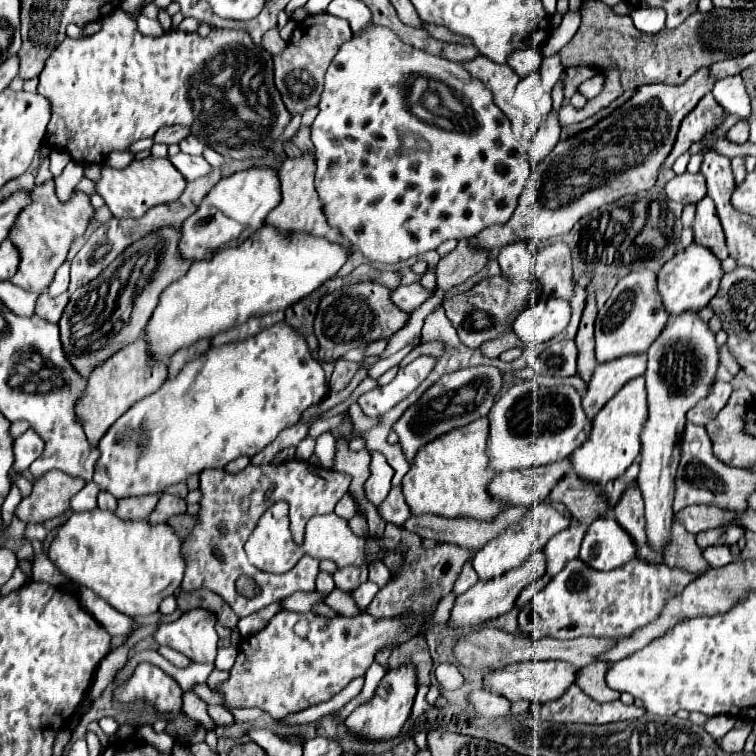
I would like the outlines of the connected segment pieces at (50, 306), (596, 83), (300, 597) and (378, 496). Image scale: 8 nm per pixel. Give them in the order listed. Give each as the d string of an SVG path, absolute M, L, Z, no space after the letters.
M42 292L38 302L36 302L36 314L48 322L54 322L58 324L64 308L68 304L68 294L62 294L62 296L56 296L56 298L50 298L48 292Z
M598 74L598 76L590 78L590 80L586 80L584 84L580 84L580 86L578 86L578 92L580 92L580 94L584 94L584 96L590 100L590 98L594 98L594 96L598 96L598 94L600 94L602 84L604 84L604 78Z
M316 590L314 592L296 592L290 598L282 600L284 610L294 610L294 612L310 612L314 602L322 602L324 596L320 596Z
M372 452L372 462L370 462L370 478L364 484L364 492L368 502L382 504L382 500L388 496L390 492L390 482L392 482L394 470L390 468L390 464L386 462L384 454L380 452Z

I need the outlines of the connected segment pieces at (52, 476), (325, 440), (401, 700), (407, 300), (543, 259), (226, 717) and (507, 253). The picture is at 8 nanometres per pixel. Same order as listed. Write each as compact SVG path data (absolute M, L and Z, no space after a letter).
M46 472L32 484L30 496L22 498L14 516L22 522L44 522L64 514L70 508L70 498L84 488L82 478L66 476L64 472Z
M330 432L322 434L316 438L316 450L314 450L314 456L318 456L318 462L322 468L328 468L332 470L332 462L334 462L334 436Z
M404 664L400 668L392 668L380 680L374 696L346 718L346 726L352 734L358 734L362 738L372 738L372 740L394 738L410 716L414 696L416 696L416 666Z
M414 282L414 284L410 284L410 286L398 286L398 288L394 290L394 294L392 294L392 302L394 302L400 310L404 310L404 312L414 312L414 310L416 310L422 302L426 302L432 294L434 294L434 290L428 292L428 290L422 288L418 282Z
M566 244L544 246L542 250L533 250L535 278L542 282L541 298L572 296L572 258Z
M208 706L208 716L214 720L214 724L230 724L234 720L234 716L222 706Z
M514 242L500 250L498 256L500 264L500 276L504 276L508 282L518 284L522 280L530 280L532 276L532 254L528 250L526 242Z

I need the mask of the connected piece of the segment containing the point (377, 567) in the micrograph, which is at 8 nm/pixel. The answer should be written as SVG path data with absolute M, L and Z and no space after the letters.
M376 561L368 565L368 579L376 583L380 588L388 583L391 573L382 561Z

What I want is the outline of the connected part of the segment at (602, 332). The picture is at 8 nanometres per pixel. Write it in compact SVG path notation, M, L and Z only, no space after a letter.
M638 270L624 276L612 296L606 300L604 308L596 318L596 362L608 362L626 354L642 354L650 348L650 344L660 336L666 326L668 312L664 308L662 296L656 286L656 272Z

